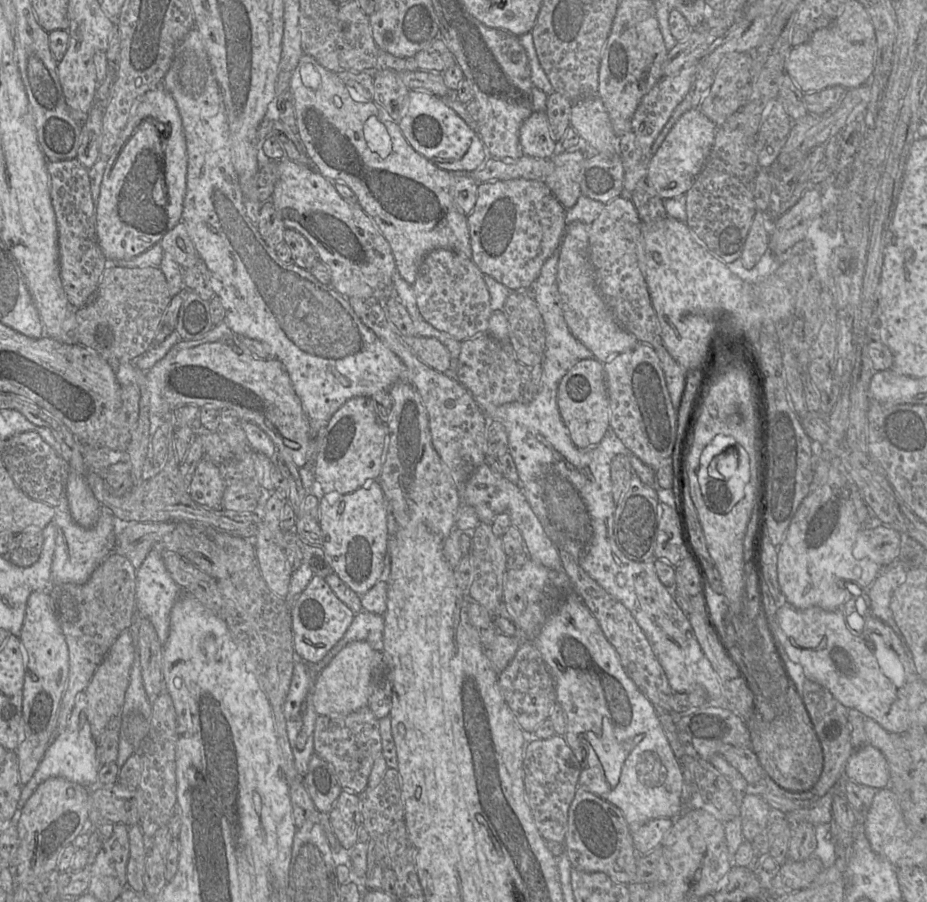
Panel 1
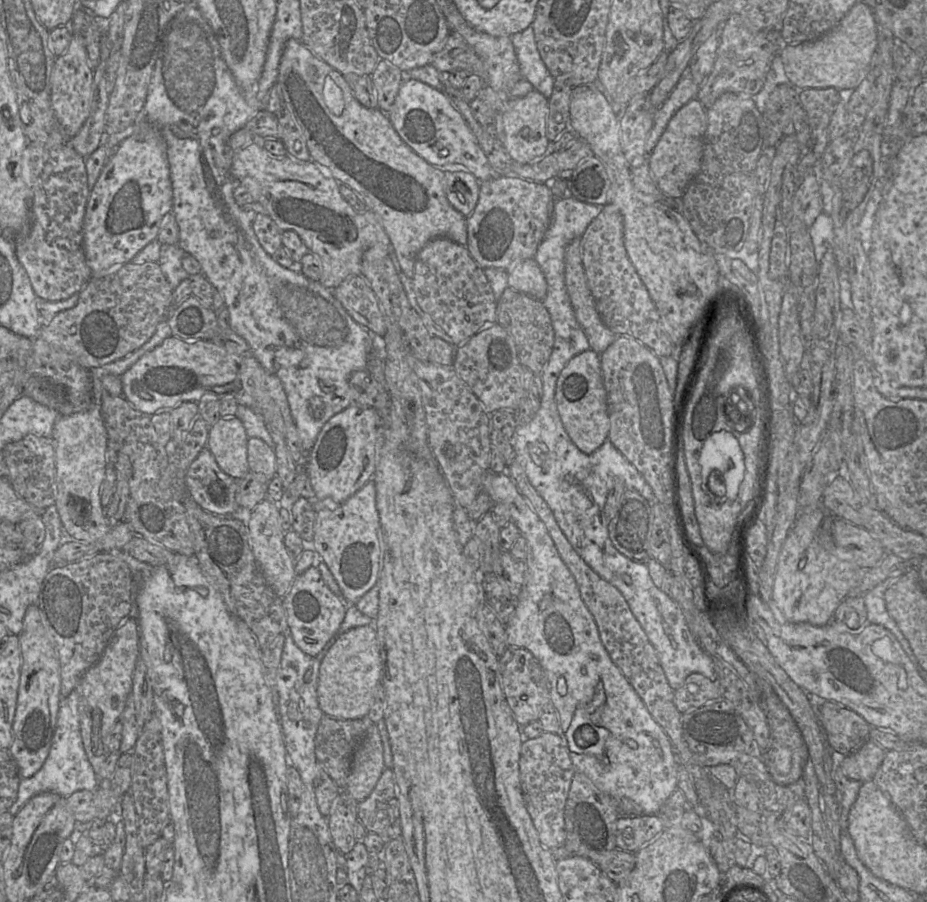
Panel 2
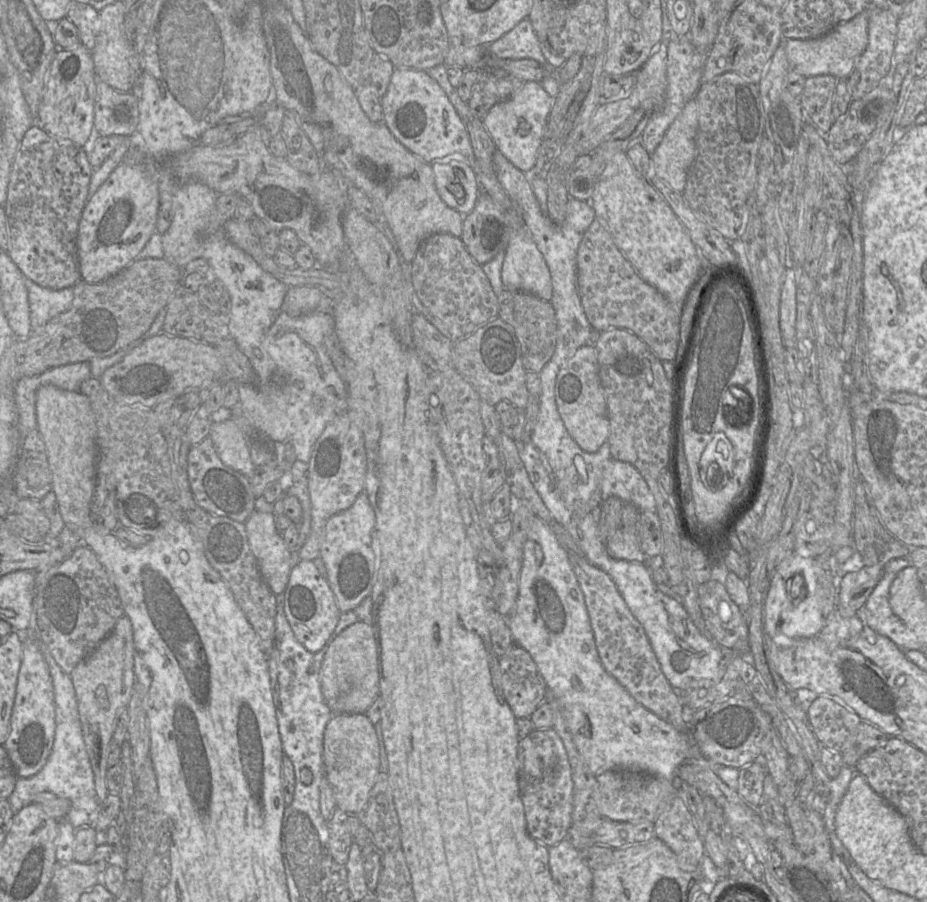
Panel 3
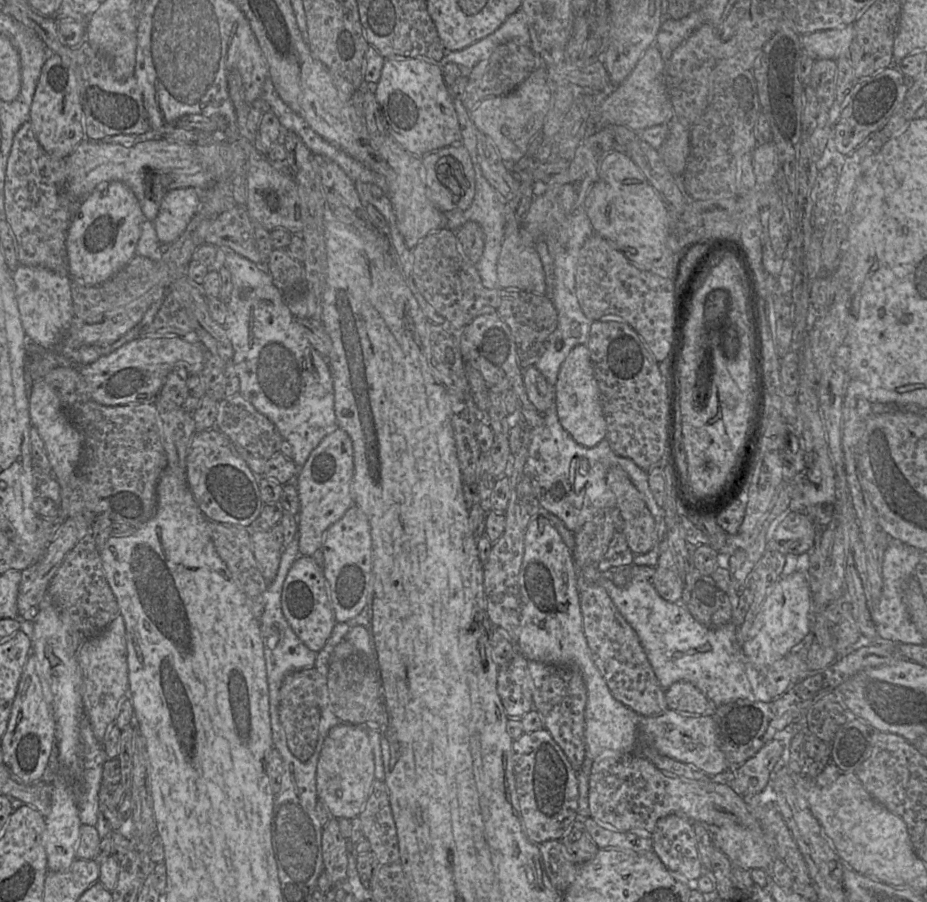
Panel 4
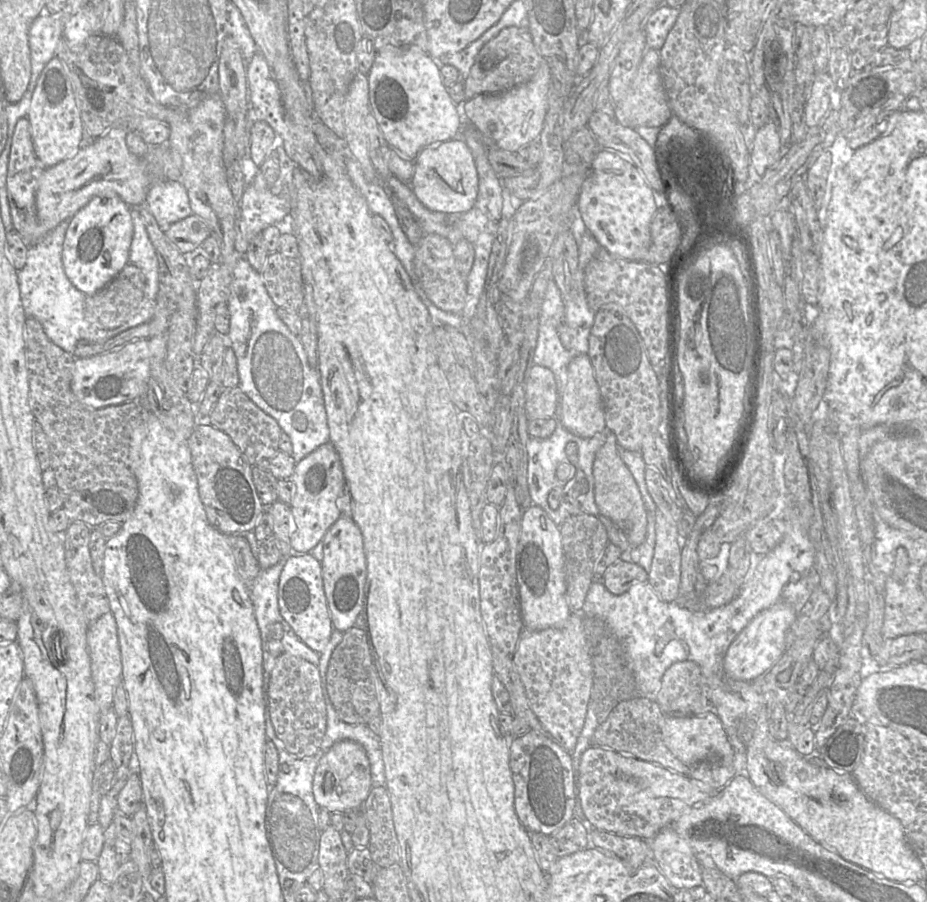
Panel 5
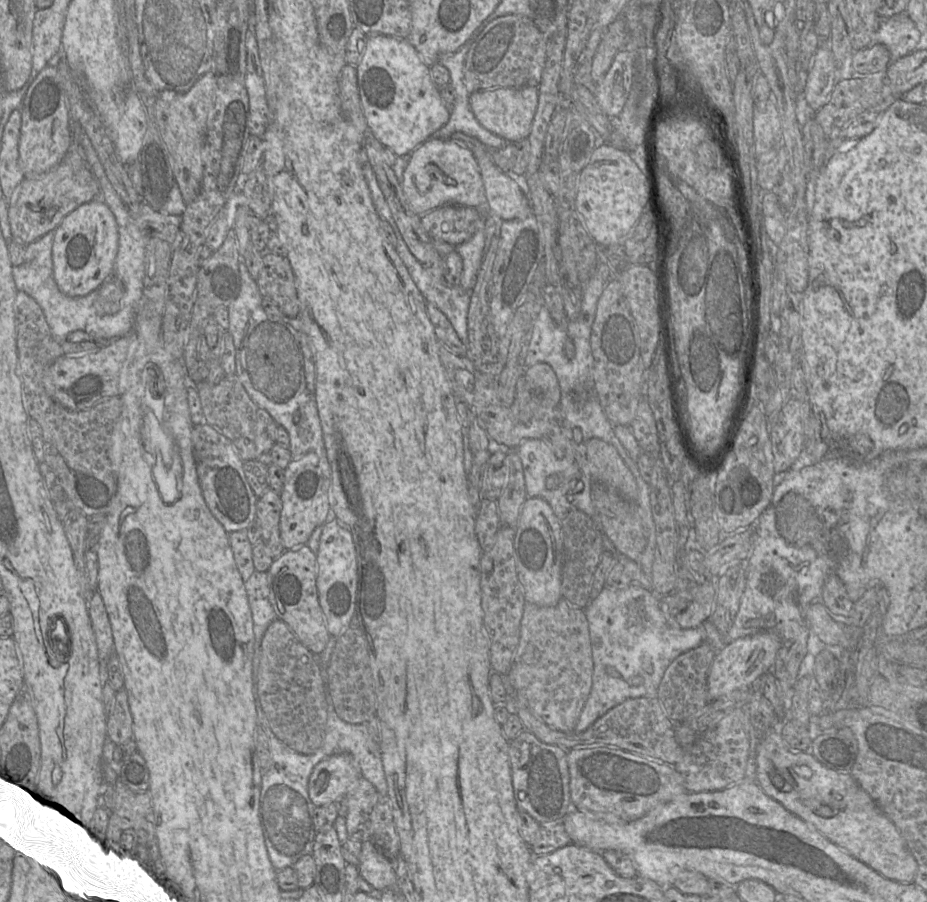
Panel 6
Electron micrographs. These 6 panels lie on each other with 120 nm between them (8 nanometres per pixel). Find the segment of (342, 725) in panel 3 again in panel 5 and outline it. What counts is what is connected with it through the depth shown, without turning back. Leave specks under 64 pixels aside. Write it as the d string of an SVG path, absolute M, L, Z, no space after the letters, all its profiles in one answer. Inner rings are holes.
M350 740L333 744L319 760L312 784L313 797L318 809L325 809L329 813L359 811L373 787L364 748Z

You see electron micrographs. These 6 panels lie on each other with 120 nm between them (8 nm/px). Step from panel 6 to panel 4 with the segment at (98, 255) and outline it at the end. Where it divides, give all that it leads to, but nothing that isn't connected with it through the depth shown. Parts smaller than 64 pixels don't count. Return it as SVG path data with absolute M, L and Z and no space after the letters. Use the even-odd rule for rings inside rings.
M114 180L99 184L79 206L69 226L68 274L85 286L98 286L111 279L136 255L146 219L139 200L125 183Z

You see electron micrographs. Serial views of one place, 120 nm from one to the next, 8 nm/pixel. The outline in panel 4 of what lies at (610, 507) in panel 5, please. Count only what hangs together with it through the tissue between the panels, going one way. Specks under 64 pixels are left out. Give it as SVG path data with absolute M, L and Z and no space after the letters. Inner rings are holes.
M620 466L609 468L606 484L616 498L623 534L635 554L649 552L663 537L663 521L657 523L642 495Z

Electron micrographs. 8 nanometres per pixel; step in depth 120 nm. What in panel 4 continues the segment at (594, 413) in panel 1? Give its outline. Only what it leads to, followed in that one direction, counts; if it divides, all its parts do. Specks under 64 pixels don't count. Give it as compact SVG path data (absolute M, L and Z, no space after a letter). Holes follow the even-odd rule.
M587 345L575 346L561 365L555 385L555 403L561 426L578 444L592 448L606 439L607 423Z

